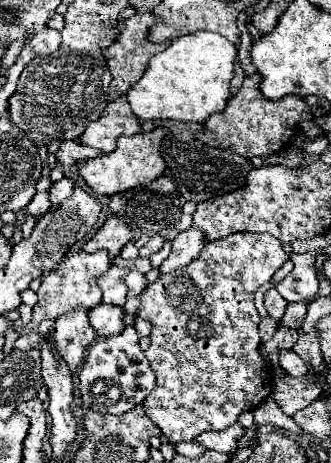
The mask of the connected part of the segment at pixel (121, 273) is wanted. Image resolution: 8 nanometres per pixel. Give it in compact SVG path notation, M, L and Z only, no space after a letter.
M112 265L104 275L98 277L98 287L102 289L102 303L106 305L120 305L124 307L126 301L126 285L124 285L124 277L128 275L130 269L120 269L116 265Z

